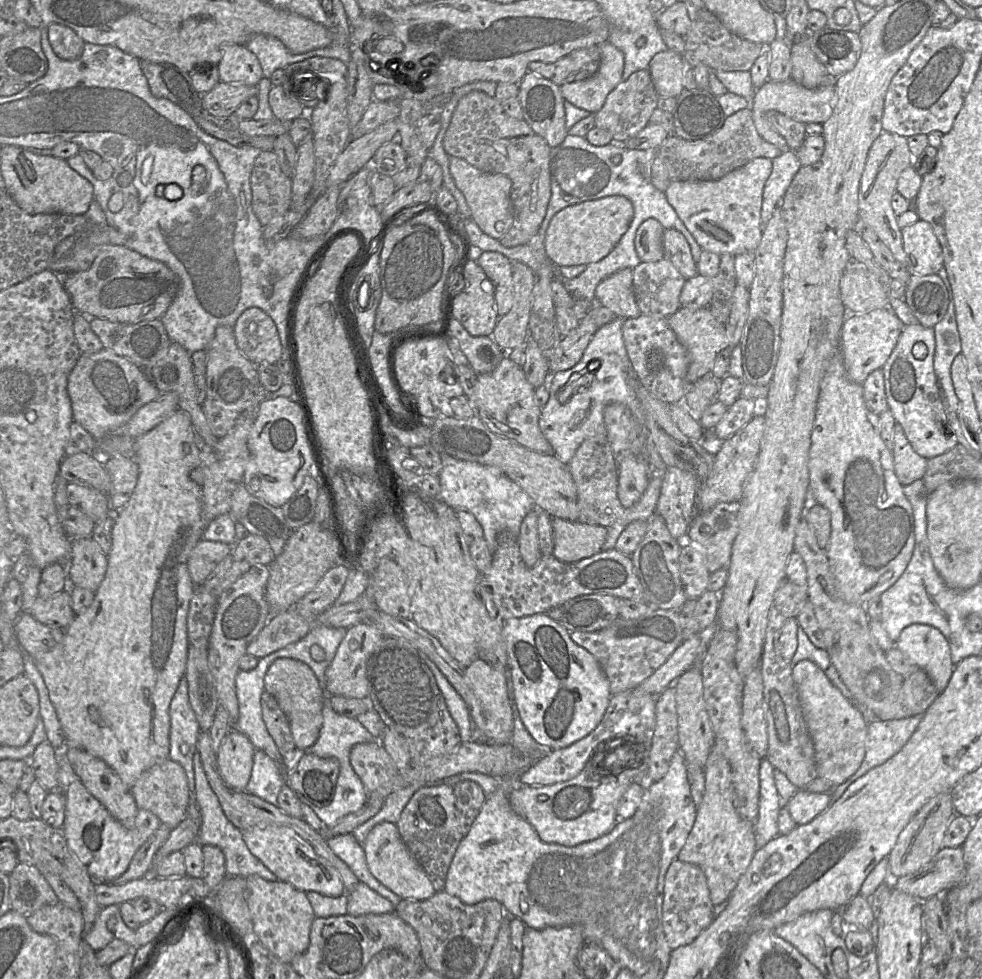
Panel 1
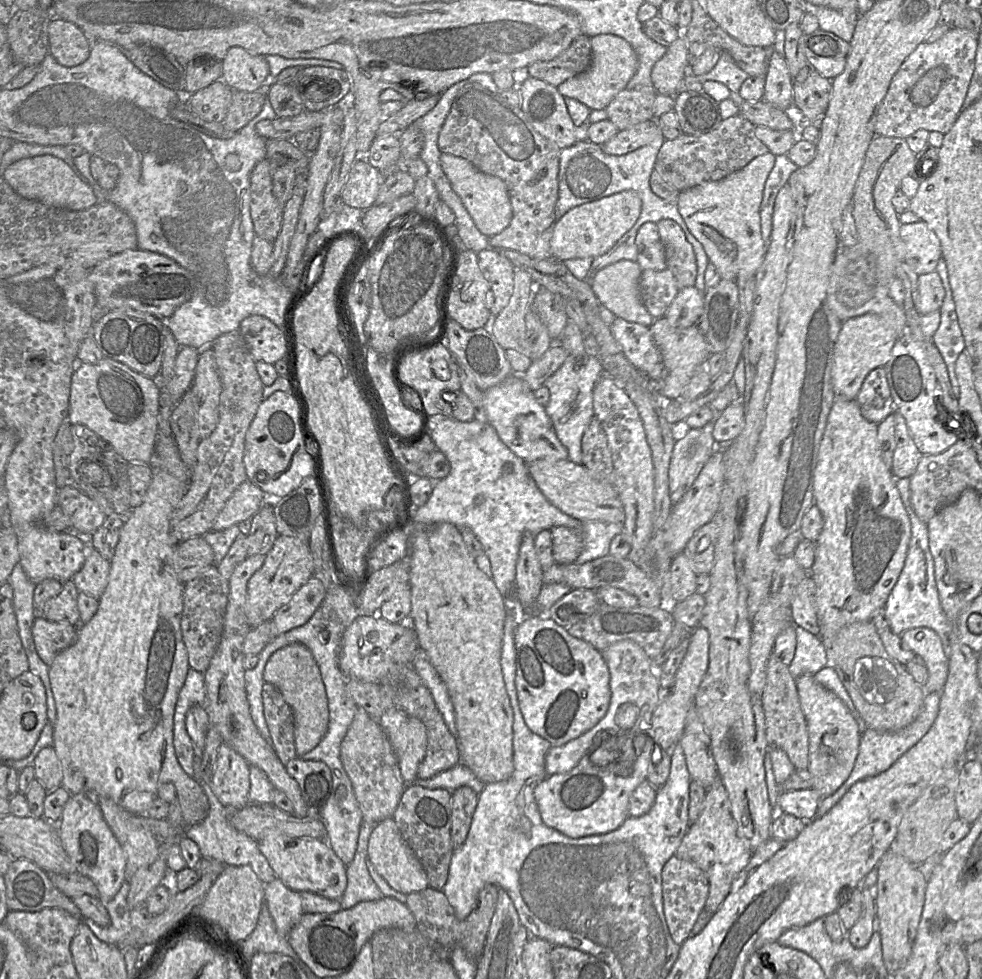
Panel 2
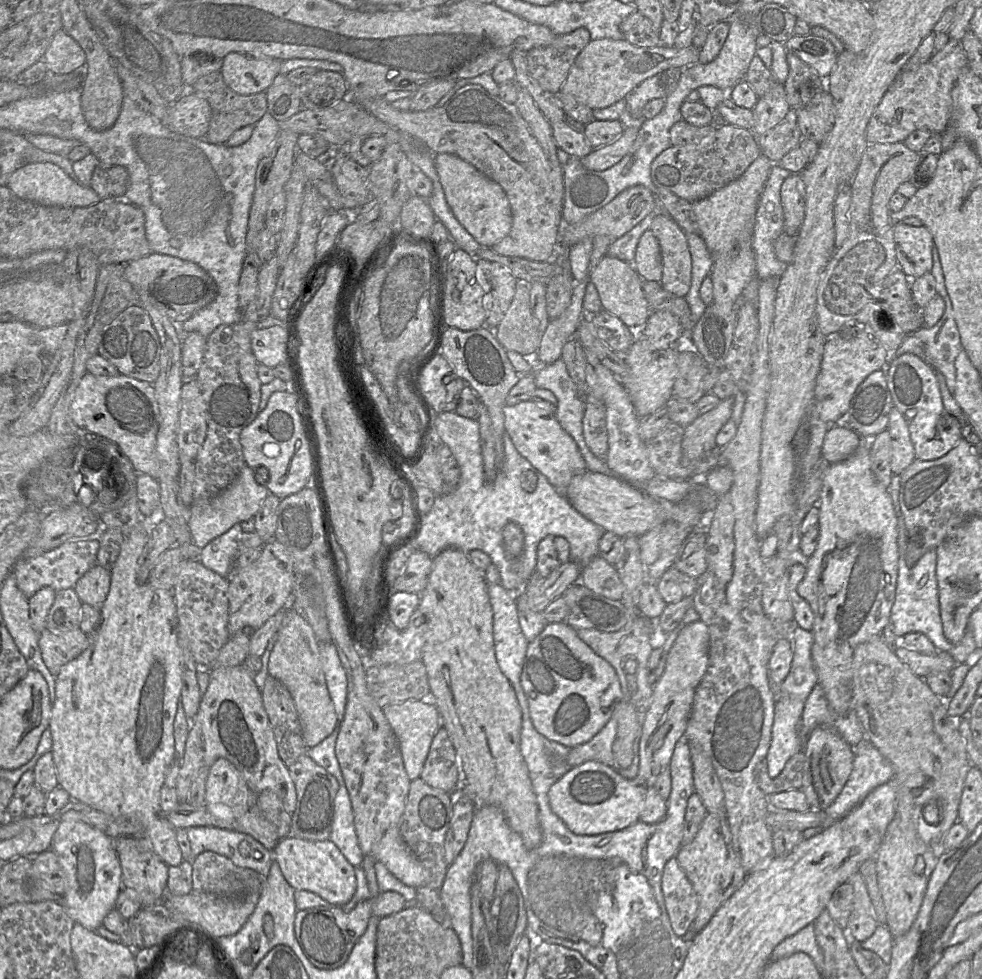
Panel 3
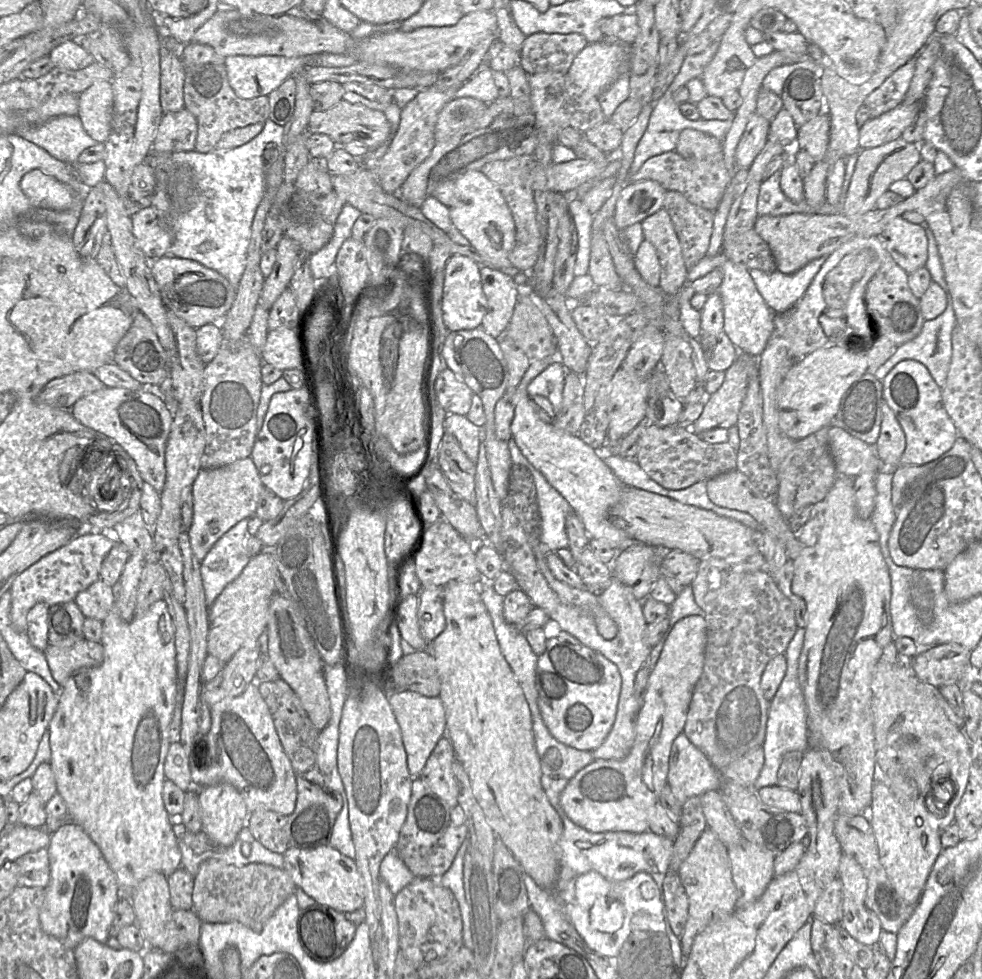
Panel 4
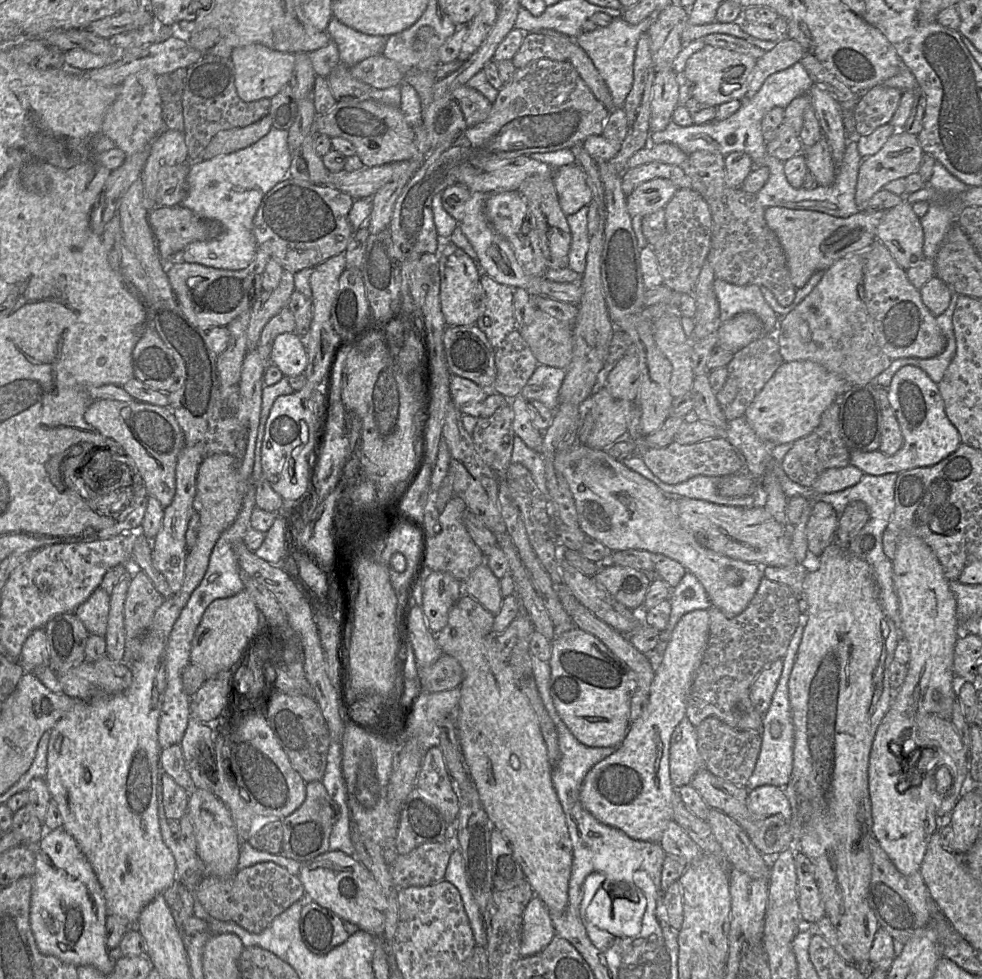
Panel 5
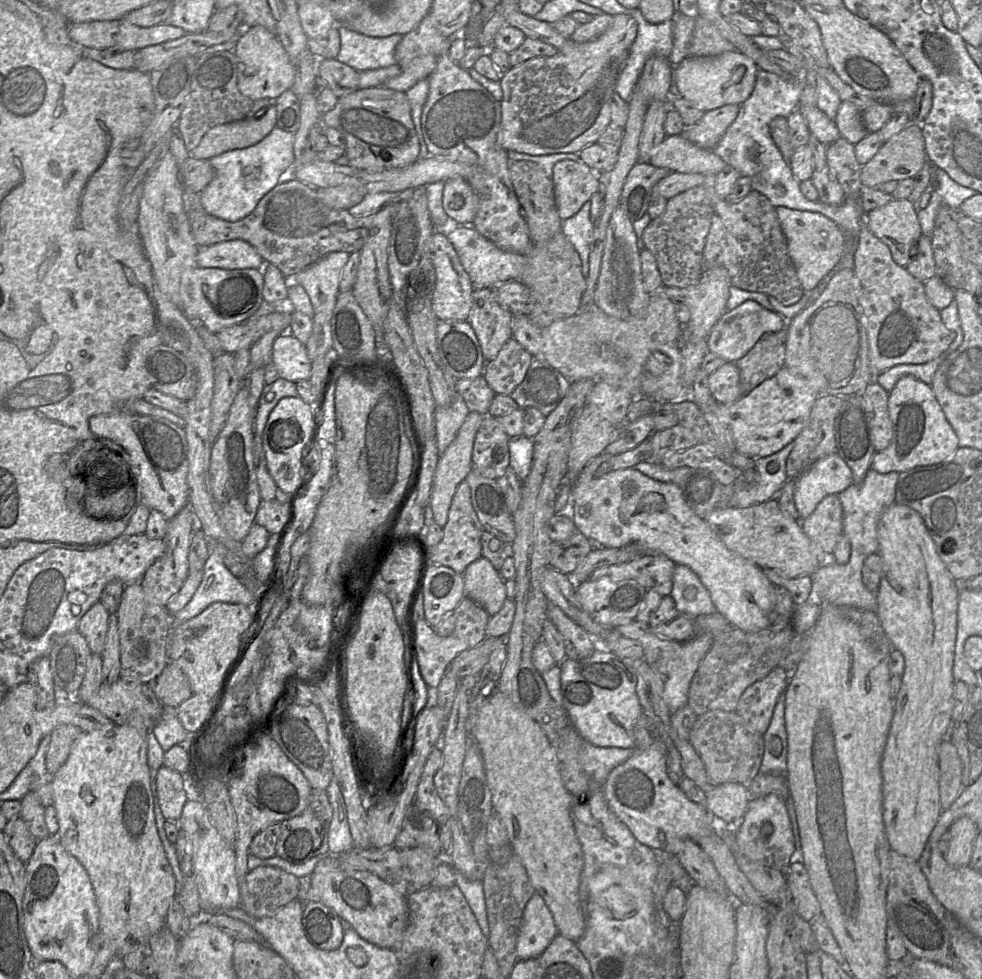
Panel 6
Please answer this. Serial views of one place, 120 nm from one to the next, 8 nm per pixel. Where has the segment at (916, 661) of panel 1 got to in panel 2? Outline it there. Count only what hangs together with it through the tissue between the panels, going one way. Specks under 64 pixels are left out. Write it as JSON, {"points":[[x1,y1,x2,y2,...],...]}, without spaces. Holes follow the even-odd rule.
{"points":[[917,627,905,630,900,638,927,668,928,679,923,686,925,692,941,692,948,677,949,660,937,633,927,627]]}

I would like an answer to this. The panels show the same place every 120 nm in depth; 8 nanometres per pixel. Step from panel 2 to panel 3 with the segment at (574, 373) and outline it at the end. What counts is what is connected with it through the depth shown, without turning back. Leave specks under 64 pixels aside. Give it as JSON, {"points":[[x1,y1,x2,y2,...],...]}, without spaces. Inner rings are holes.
{"points":[[558,359,557,361,548,364,537,366,533,371,535,385,537,388,542,388,551,391,557,399,557,409,555,417,561,427,574,439,581,455,583,456,586,468,592,472,611,475,612,472,606,461,598,459,588,448,583,436,583,416,585,410,585,399,581,396,579,389,573,382,566,369,564,361]]}

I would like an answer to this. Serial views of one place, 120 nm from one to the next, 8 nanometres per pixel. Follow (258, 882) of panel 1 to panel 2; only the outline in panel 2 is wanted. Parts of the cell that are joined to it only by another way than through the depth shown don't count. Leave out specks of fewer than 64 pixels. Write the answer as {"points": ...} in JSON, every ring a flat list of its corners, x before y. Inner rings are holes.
{"points":[[275,878,264,886,264,902,273,918,277,933,288,938,304,914,300,893,289,889,280,879]]}

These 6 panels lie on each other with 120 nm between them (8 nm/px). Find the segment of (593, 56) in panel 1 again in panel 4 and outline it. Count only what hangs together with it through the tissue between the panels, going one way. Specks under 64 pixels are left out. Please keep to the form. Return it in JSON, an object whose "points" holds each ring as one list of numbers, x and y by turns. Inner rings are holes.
{"points":[[538,32,527,36,519,52,519,66,532,75,540,72,558,72,567,74,576,55,588,44,586,38,579,33,558,34]]}

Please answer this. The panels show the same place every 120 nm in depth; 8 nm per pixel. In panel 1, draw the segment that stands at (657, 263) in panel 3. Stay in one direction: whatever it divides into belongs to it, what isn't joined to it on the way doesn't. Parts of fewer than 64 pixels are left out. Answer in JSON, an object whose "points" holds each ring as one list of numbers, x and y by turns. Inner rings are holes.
{"points":[[654,218,641,223,635,234,635,249,641,262,657,262,664,258,663,233,665,228]]}

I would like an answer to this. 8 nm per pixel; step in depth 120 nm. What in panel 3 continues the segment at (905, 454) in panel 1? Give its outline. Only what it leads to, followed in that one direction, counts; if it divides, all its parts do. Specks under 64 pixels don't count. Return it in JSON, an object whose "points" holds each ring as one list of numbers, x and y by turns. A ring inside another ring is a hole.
{"points":[[892,407,887,429,891,444,891,471,899,475,915,460,908,426,896,407]]}

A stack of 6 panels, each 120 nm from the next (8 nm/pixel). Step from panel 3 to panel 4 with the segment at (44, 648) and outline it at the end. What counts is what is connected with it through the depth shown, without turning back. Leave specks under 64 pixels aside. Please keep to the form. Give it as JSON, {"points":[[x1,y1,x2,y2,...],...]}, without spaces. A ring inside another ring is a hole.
{"points":[[85,638,70,647,59,647,48,644,43,651,51,675,63,687,70,675,81,668,94,668,103,661,101,643,88,641]]}

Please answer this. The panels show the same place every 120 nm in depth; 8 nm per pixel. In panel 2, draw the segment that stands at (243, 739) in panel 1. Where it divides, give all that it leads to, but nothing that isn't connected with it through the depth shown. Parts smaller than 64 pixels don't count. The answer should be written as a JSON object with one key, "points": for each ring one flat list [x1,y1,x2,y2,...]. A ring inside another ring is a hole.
{"points":[[222,742,210,787,220,803,230,810,250,804,250,766,240,754]]}

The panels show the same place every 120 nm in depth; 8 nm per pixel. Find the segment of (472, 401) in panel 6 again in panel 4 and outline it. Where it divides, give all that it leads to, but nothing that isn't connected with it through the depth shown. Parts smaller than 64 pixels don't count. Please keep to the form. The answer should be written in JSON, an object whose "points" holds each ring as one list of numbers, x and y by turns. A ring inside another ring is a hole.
{"points":[[447,367,439,373,434,389,437,400,447,414,467,415,474,393,451,369]]}

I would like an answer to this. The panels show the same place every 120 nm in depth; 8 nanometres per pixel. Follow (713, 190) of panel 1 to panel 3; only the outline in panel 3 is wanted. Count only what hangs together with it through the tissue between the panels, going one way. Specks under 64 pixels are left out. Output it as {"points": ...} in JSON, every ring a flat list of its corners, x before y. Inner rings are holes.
{"points":[[762,153,737,179,692,204,700,236,712,255,713,266,709,276,713,283,713,302,718,305,736,308,743,289,756,277,753,248,741,249,738,255,733,255,733,241,739,231,748,231,753,236,760,195,773,164]]}

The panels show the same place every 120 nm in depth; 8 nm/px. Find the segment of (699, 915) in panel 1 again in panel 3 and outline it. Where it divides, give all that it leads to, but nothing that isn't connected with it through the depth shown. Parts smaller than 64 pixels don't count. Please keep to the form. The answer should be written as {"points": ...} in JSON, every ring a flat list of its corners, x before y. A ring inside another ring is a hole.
{"points":[[676,857,665,864,661,887,672,930,683,938,695,919,698,897]]}

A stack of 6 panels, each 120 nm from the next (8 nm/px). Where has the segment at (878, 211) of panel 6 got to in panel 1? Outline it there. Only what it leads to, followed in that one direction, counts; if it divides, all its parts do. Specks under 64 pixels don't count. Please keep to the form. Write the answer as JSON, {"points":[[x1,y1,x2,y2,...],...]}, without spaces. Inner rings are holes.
{"points":[[923,219,901,229,911,274,937,274,944,267,940,242,931,224]]}

